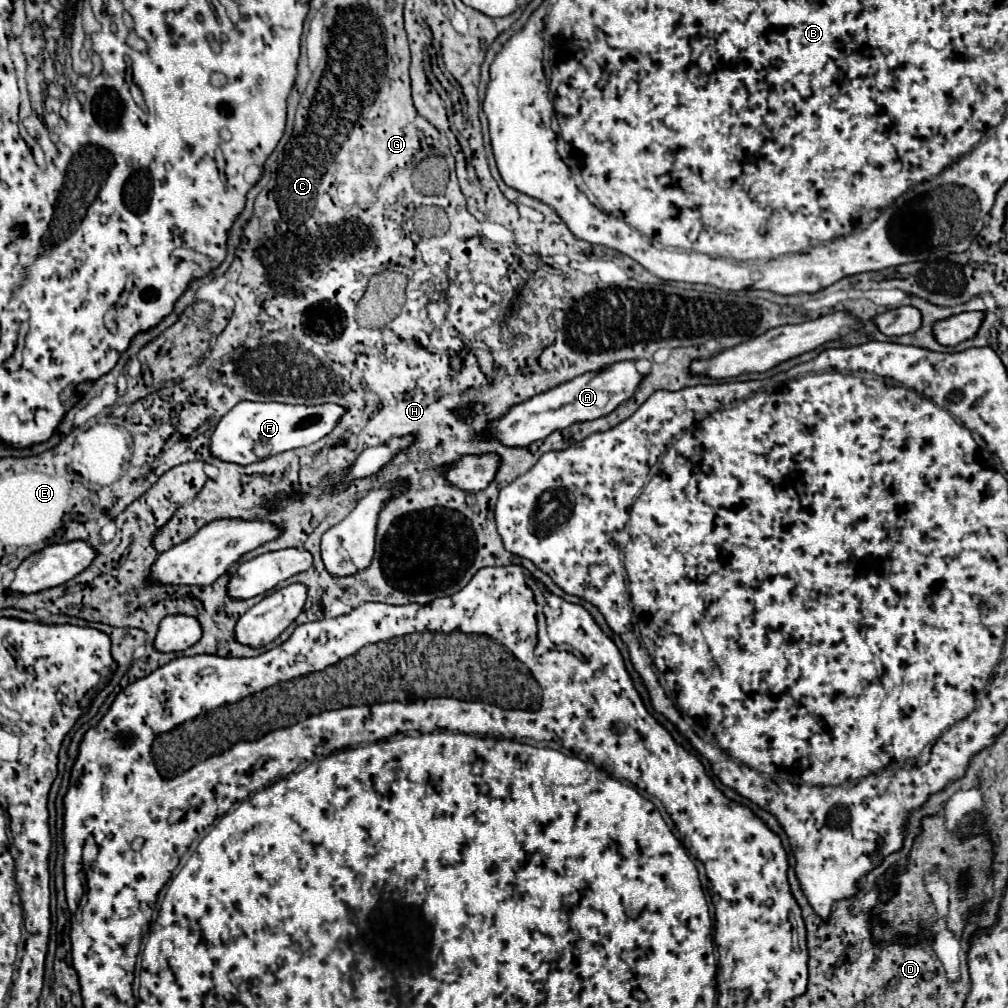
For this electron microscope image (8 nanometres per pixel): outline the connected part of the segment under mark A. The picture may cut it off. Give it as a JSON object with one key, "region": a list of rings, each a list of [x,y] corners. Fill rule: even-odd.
{"region":[[[620,361],[620,363],[614,363],[596,373],[584,373],[568,383],[562,383],[542,395],[536,395],[516,407],[512,407],[502,419],[498,419],[490,425],[490,431],[504,445],[526,447],[538,439],[548,437],[552,431],[570,427],[572,423],[598,419],[598,417],[612,413],[618,405],[622,405],[624,401],[628,401],[634,395],[634,391],[638,389],[642,379],[644,379],[644,375],[638,373],[634,361]]]}

